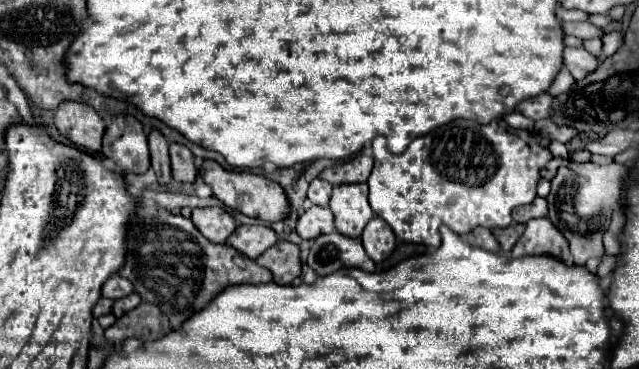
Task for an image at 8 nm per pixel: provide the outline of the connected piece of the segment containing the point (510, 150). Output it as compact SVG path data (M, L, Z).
M503 119L491 121L491 125L479 125L477 121L451 121L433 129L431 133L417 137L405 149L403 155L393 155L385 147L385 137L373 139L375 167L367 180L371 209L389 223L399 241L440 246L439 225L447 225L457 235L467 235L475 227L507 227L511 225L511 211L519 205L527 205L535 199L535 187L541 167L551 161L549 149L541 147L526 130L513 129Z

